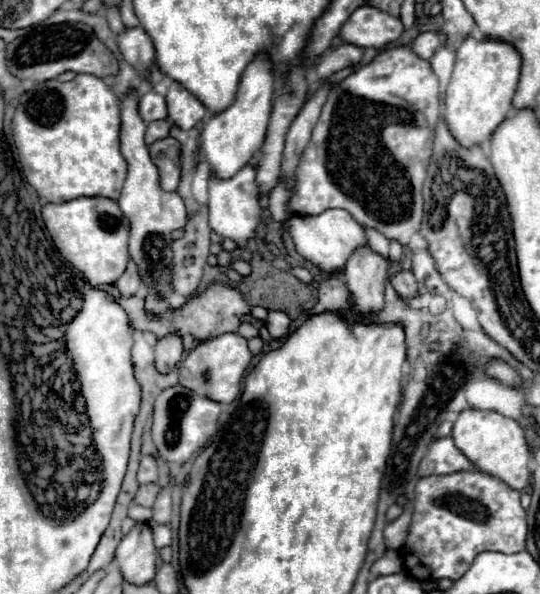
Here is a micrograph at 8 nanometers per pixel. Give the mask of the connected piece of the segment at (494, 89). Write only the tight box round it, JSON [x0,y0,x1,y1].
[445,37,521,147]

